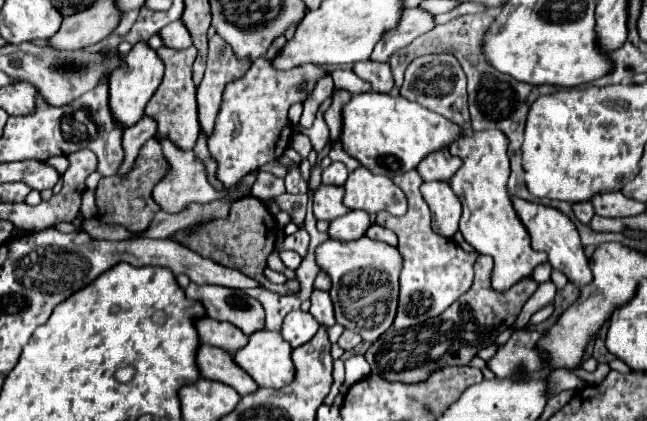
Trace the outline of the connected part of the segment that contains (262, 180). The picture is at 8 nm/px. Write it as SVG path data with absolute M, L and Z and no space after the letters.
M263 170L257 172L257 180L255 180L253 188L251 188L251 194L253 194L255 198L266 201L267 199L279 196L285 192L283 178L272 177L269 172L263 172Z

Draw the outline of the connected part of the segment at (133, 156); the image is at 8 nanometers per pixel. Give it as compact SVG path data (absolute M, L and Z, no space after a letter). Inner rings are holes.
M149 116L141 118L141 122L137 122L135 126L127 128L127 132L123 132L123 152L125 152L125 158L123 158L123 166L119 166L117 176L127 176L127 172L133 168L133 164L137 160L139 148L149 138L153 138L155 132L157 132L157 122L153 118L149 118Z

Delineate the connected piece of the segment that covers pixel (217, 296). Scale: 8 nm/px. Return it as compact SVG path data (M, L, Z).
M187 286L187 298L203 304L209 318L225 320L237 326L245 336L263 330L263 308L257 300L251 300L243 290L229 290L223 286Z

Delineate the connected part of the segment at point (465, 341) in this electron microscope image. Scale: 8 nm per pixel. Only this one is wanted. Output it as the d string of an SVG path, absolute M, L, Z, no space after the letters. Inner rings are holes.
M479 256L479 260L475 262L473 286L439 318L431 318L407 330L389 328L383 336L379 336L379 340L375 340L365 352L365 360L371 366L371 374L383 376L383 380L391 382L417 384L427 380L427 376L431 376L431 372L439 368L465 366L479 350L493 344L497 334L507 330L517 320L521 308L539 284L533 278L525 278L505 294L499 294L491 288L491 268L491 256Z

